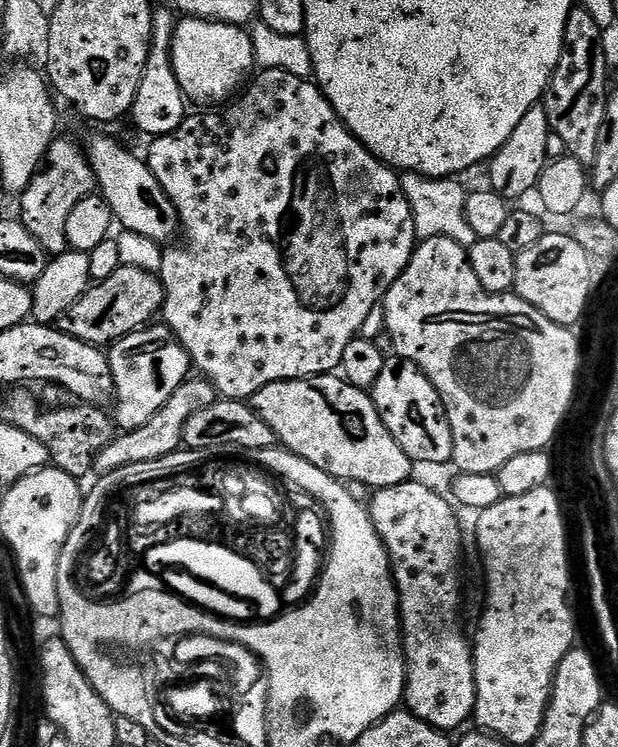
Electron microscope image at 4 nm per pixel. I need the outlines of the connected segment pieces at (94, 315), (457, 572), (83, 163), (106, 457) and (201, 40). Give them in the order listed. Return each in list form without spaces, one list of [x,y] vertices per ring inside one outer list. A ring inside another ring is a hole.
[[[121,265],[108,279],[95,283],[90,287],[85,295],[72,307],[65,316],[59,321],[61,331],[68,336],[76,337],[87,344],[97,346],[108,346],[121,340],[131,332],[138,332],[141,328],[151,325],[152,320],[157,319],[158,313],[164,307],[164,285],[160,283],[159,275],[147,272],[144,268],[138,266]]]
[[[410,478],[404,484],[390,486],[389,488],[378,488],[372,493],[370,501],[370,519],[374,527],[378,530],[380,541],[388,551],[388,561],[392,563],[392,577],[396,583],[396,589],[400,595],[400,627],[404,638],[404,659],[408,661],[408,681],[404,687],[403,703],[407,711],[413,712],[424,722],[441,730],[448,728],[463,729],[467,720],[473,719],[476,711],[476,675],[472,665],[473,641],[464,633],[464,620],[460,617],[460,607],[464,604],[464,572],[460,569],[460,559],[464,556],[464,536],[460,533],[460,520],[456,517],[457,509],[453,501],[447,495],[435,492],[428,484],[419,484],[416,478]]]
[[[57,138],[49,146],[48,153],[44,155],[43,167],[30,182],[30,186],[19,193],[18,219],[38,240],[38,246],[42,246],[47,256],[60,256],[69,251],[66,222],[70,218],[70,210],[74,210],[74,206],[78,206],[82,198],[93,195],[96,191],[96,175],[88,164],[87,155],[81,149],[80,152],[76,149],[74,141]]]
[[[189,378],[170,394],[170,402],[146,422],[146,426],[138,426],[129,432],[121,431],[113,436],[110,446],[102,450],[96,459],[94,472],[97,477],[110,474],[114,470],[122,470],[122,466],[134,466],[138,462],[154,462],[163,456],[169,456],[175,452],[181,451],[182,441],[184,439],[184,427],[198,410],[206,410],[211,404],[215,404],[218,399],[218,393],[213,384],[203,378]]]
[[[184,18],[176,25],[172,65],[174,74],[178,74],[178,86],[182,86],[185,97],[193,105],[227,105],[245,87],[248,71],[253,71],[255,62],[251,35],[239,24]]]

